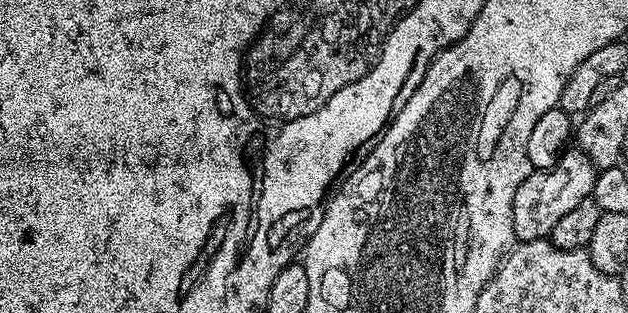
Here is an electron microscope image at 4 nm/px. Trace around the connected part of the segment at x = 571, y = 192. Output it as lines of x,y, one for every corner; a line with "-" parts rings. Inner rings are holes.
577,147
561,154
550,169
539,169
529,174
513,200
513,235
518,242
543,241
552,234
555,223
563,219
578,203
590,200
598,170
588,154

